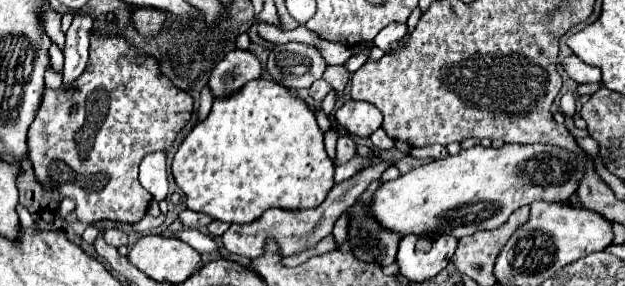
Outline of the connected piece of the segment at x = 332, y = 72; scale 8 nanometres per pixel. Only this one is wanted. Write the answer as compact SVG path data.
M326 66L326 72L324 72L324 80L334 88L338 90L338 96L342 94L346 82L348 82L348 76L350 72L344 68L344 66Z

